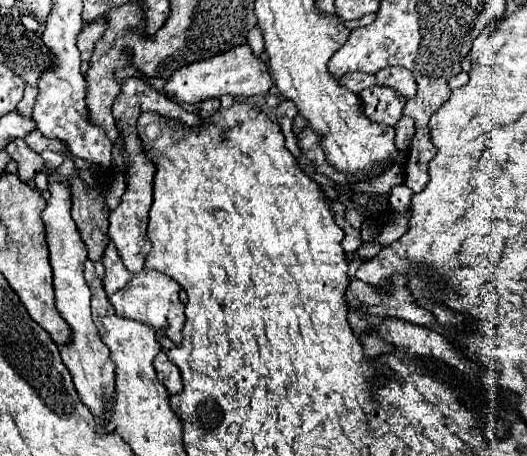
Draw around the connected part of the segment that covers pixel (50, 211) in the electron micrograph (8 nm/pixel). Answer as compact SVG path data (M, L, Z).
M49 182L49 198L47 206L41 214L41 220L45 224L45 236L51 252L51 266L53 266L53 288L55 288L55 306L59 314L65 318L65 322L73 330L73 340L67 346L61 346L61 360L69 368L73 376L73 384L79 392L81 402L97 416L101 418L103 404L113 396L113 380L115 380L115 366L111 360L109 348L103 344L97 326L93 324L91 310L89 310L89 300L91 292L89 286L83 278L83 264L87 260L85 244L79 236L79 230L71 218L71 194L67 184L63 182Z

